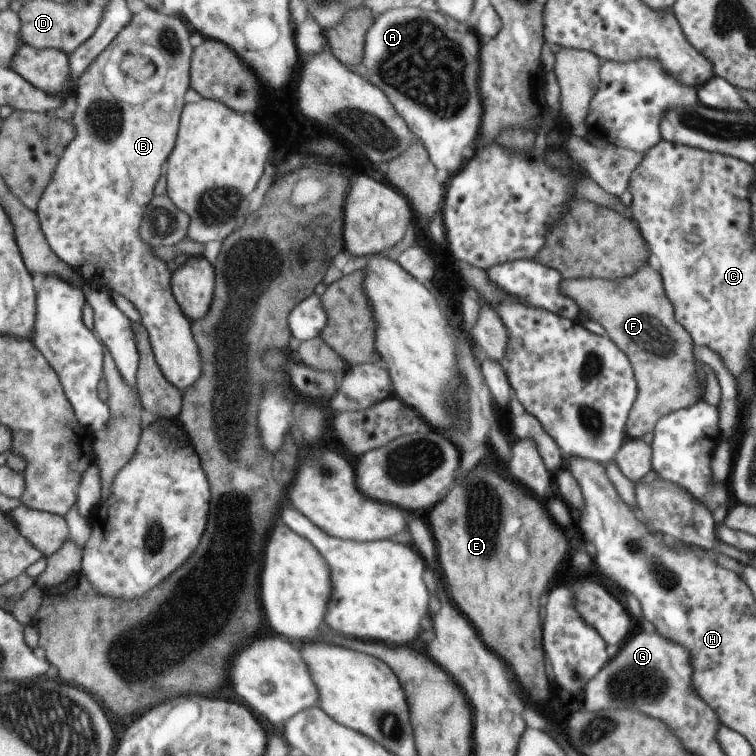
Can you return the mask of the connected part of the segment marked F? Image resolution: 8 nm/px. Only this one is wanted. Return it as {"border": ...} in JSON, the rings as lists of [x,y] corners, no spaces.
{"border":[[[643,266],[621,282],[563,279],[558,287],[560,293],[577,303],[584,318],[603,327],[604,335],[618,345],[631,362],[638,392],[625,422],[626,439],[641,439],[643,434],[655,430],[662,416],[689,408],[701,398],[696,366],[691,362],[692,338],[675,320],[672,304],[665,298],[664,285],[657,272],[656,266],[655,270]]]}

